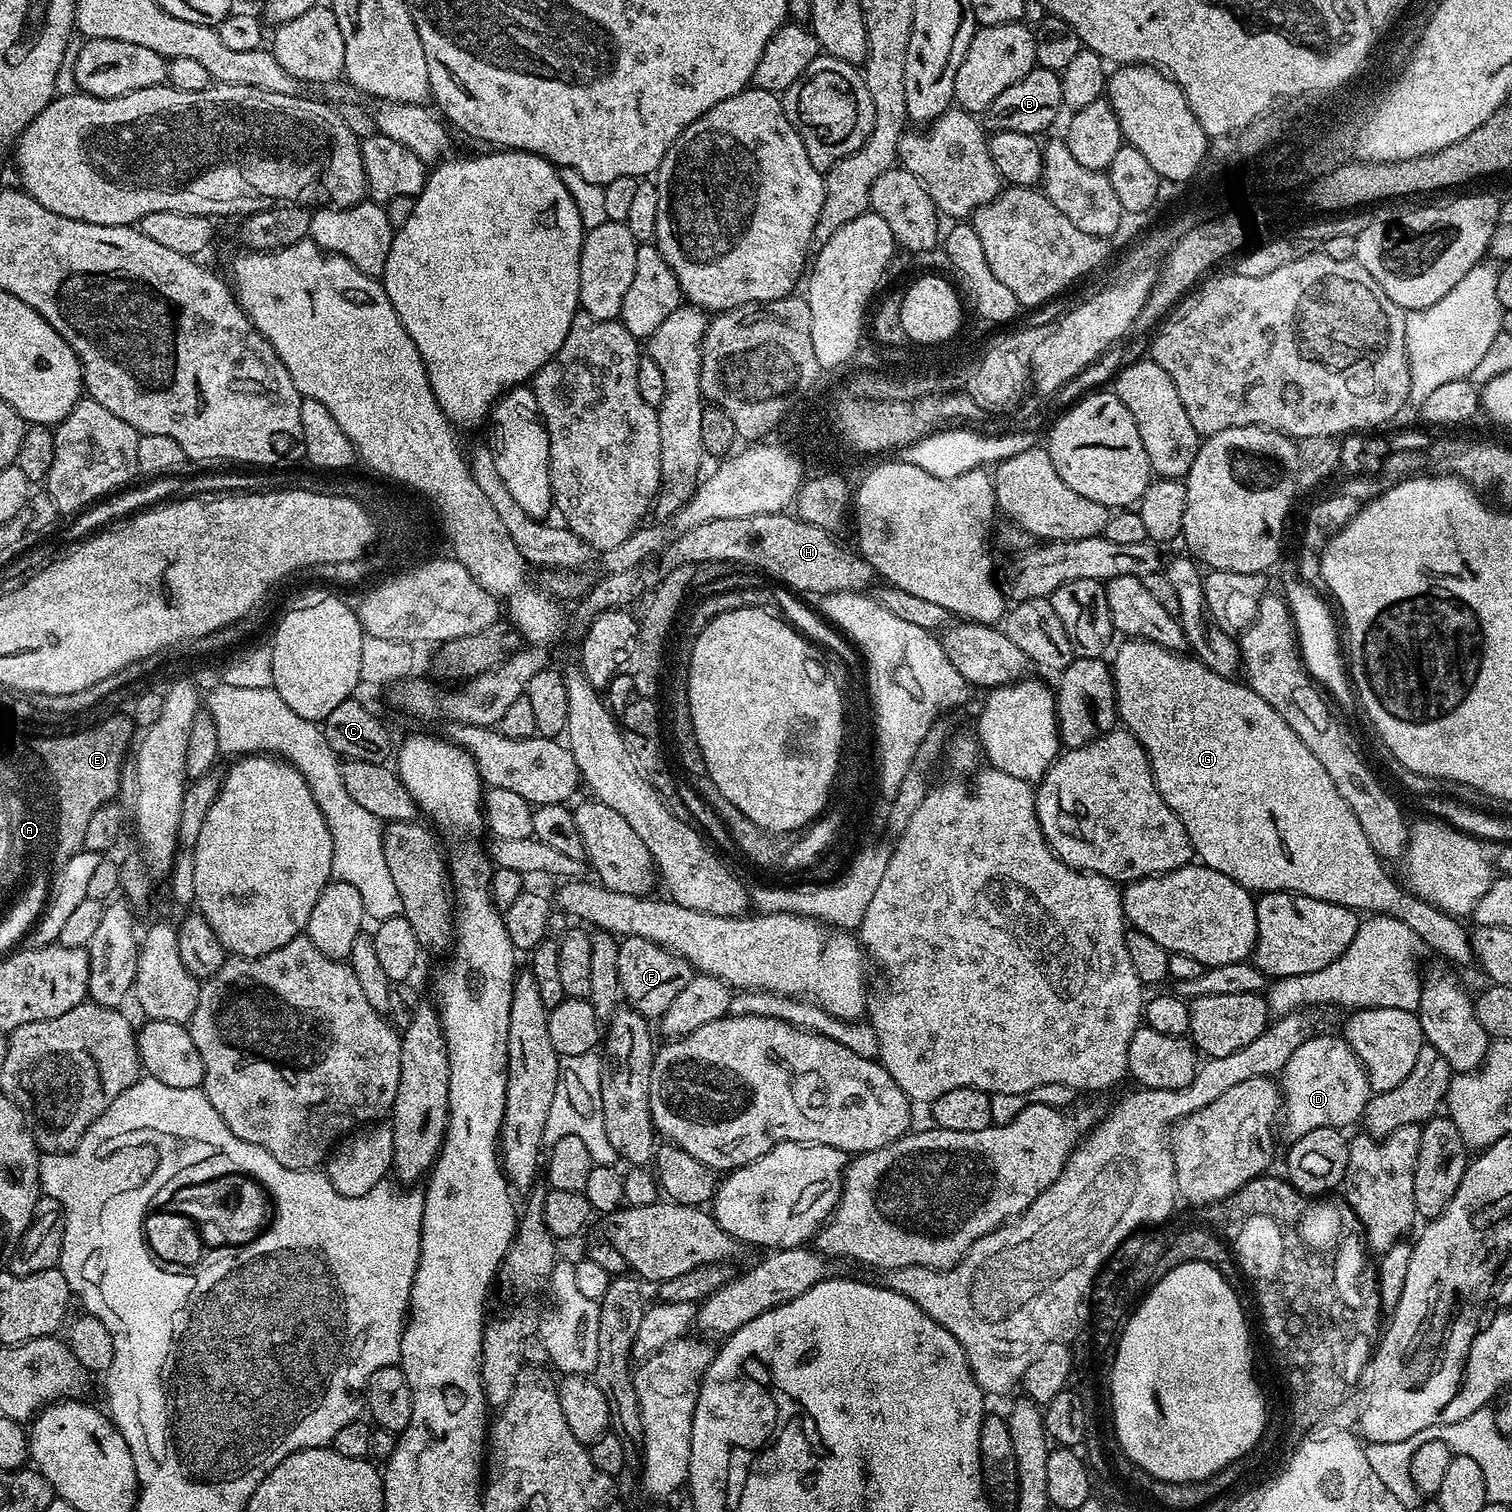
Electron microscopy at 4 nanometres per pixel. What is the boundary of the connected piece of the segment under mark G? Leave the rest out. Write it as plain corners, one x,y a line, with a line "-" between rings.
1124,638
1119,641
1121,644
1116,648
1116,657
1110,660
1112,670
1112,681
1116,687
1116,715
1119,723
1138,742
1144,747
1144,752
1148,755
1148,764
1152,767
1152,777
1158,786
1158,794
1174,810
1174,814
1186,826
1186,834
1192,843
1192,850
1195,859
1201,864
1205,864
1210,870
1218,870
1218,874
1226,874
1226,878
1234,878
1243,888
1247,888
1253,894
1263,894
1265,892
1291,892
1298,896
1309,896
1318,898
1322,902
1334,902
1343,908
1350,908
1360,914
1379,914
1382,916
1393,916
1418,934
1421,945
1426,946
1432,952
1437,952
1440,956
1445,956
1452,964
1472,964
1474,957
1472,955
1472,938
1469,929
1463,928
1461,921
1455,916
1447,915
1441,908
1436,908
1432,904
1425,903
1424,900
1417,899
1410,892
1406,891
1399,879
1396,880
1387,872
1385,861
1370,846
1366,839
1366,834
1362,826
1358,826
1358,818
1354,818
1354,810
1334,790
1334,782
1330,782
1330,774
1326,774
1326,766
1310,754
1310,746
1286,726
1282,714
1270,706
1254,690
1249,688
1247,683
1241,682
1236,678
1219,676
1214,670
1210,670
1205,664
1200,663
1195,658
1184,658
1177,651
1170,648
1163,648
1162,645
1156,644
1152,640
1134,640

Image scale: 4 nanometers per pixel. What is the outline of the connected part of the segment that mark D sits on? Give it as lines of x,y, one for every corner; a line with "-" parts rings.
1340,1034
1309,1036
1302,1046
1298,1046
1298,1050
1294,1050
1294,1054
1290,1054
1290,1062
1286,1062
1284,1071
1279,1073
1278,1083
1282,1093
1282,1124
1284,1120
1285,1126
1288,1127
1289,1137
1292,1138
1319,1128
1347,1129
1347,1124
1352,1124
1355,1120
1357,1123
1363,1117
1368,1105
1368,1097
1373,1095
1362,1062
1354,1054
1354,1050
1350,1050
1350,1046

